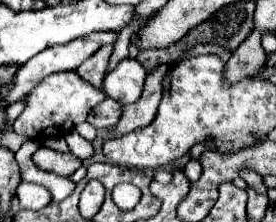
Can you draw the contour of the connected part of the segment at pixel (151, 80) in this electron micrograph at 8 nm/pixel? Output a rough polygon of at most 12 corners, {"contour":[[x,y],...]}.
{"contour":[[158,66],[146,78],[140,100],[122,108],[114,138],[144,128],[154,120],[162,78],[170,68]]}

